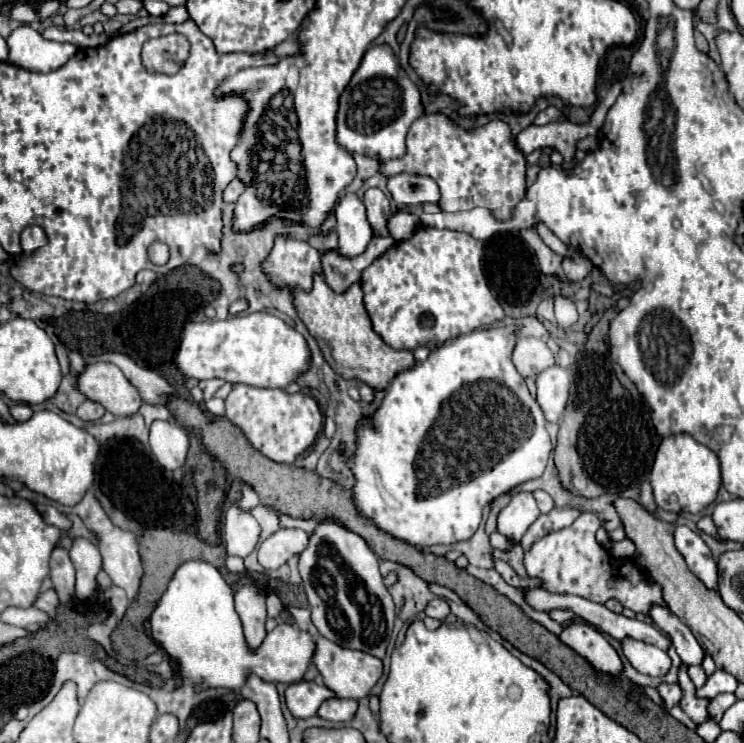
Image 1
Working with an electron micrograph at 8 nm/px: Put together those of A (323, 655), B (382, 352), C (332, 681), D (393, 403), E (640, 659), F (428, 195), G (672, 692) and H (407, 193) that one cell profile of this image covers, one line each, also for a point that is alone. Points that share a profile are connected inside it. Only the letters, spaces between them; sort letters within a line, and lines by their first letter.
A C
B
D
E
F H
G

